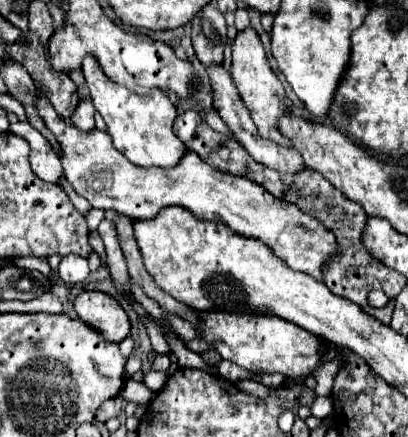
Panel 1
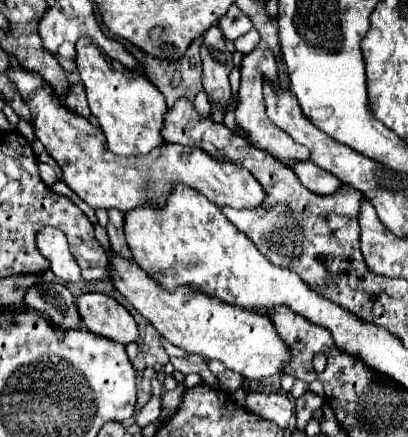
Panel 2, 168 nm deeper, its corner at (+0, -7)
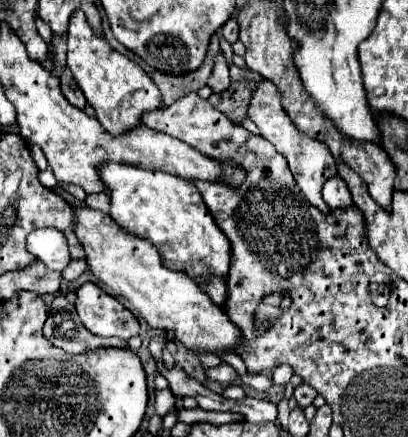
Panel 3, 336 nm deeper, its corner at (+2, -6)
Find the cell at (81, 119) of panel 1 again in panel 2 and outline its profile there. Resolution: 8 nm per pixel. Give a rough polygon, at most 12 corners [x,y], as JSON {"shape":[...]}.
{"shape":[[82,83],[70,85],[64,103],[82,117],[90,117]]}

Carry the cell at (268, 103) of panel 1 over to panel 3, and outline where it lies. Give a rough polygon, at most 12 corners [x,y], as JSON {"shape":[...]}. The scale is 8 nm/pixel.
{"shape":[[260,80],[248,118],[288,160],[296,184],[328,214],[322,184],[336,162],[322,142],[296,132],[276,86]]}

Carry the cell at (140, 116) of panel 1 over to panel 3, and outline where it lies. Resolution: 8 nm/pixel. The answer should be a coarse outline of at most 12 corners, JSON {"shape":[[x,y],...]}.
{"shape":[[78,10],[68,68],[112,136],[162,106],[150,76]]}

